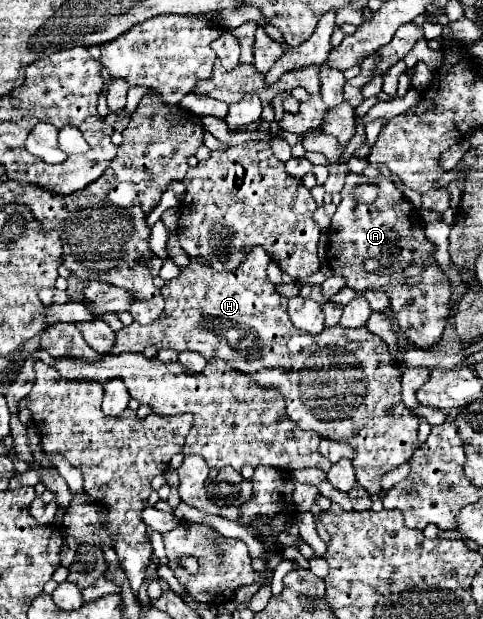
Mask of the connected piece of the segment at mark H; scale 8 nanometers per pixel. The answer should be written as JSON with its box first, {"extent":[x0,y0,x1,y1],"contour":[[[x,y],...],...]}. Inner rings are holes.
{"extent":[112,247,418,495],"contour":[[[254,247],[254,249],[246,255],[242,267],[240,267],[236,273],[216,273],[216,271],[212,271],[210,267],[206,267],[200,259],[192,259],[190,265],[180,273],[180,279],[178,279],[178,281],[168,281],[168,289],[164,289],[164,293],[168,293],[168,297],[166,297],[166,307],[164,307],[162,315],[160,315],[154,323],[148,323],[148,325],[140,325],[140,323],[134,321],[132,325],[122,327],[122,329],[116,333],[116,345],[114,345],[112,353],[114,353],[114,355],[126,353],[126,351],[138,351],[138,353],[142,353],[142,351],[144,351],[146,347],[150,347],[150,345],[154,345],[154,347],[158,347],[158,349],[160,349],[160,347],[170,347],[170,349],[176,349],[176,351],[188,351],[188,349],[192,349],[192,351],[202,353],[206,359],[212,359],[212,357],[224,359],[230,367],[234,367],[234,371],[242,371],[242,373],[254,375],[254,381],[256,381],[260,387],[278,389],[278,391],[280,391],[280,395],[282,395],[284,401],[286,401],[288,417],[294,419],[294,423],[296,423],[300,429],[306,429],[306,431],[312,429],[312,431],[318,433],[320,437],[328,437],[328,439],[332,439],[332,441],[348,443],[348,445],[356,451],[356,457],[352,459],[352,467],[354,467],[354,471],[356,471],[356,483],[362,485],[370,495],[378,495],[378,493],[382,491],[382,483],[380,483],[380,481],[382,481],[382,475],[386,475],[388,471],[392,471],[392,469],[396,469],[398,465],[406,463],[406,461],[412,457],[412,453],[416,451],[418,417],[416,417],[408,407],[404,407],[404,403],[402,403],[402,399],[400,399],[400,395],[402,395],[402,389],[400,389],[400,377],[402,377],[402,373],[398,371],[396,361],[394,361],[394,357],[390,355],[390,349],[388,349],[388,345],[384,343],[384,339],[378,337],[378,335],[374,335],[374,333],[370,333],[366,327],[344,329],[344,327],[338,327],[338,325],[336,325],[336,327],[324,327],[324,331],[322,331],[320,335],[294,333],[294,325],[292,325],[292,321],[290,321],[290,317],[288,317],[288,311],[286,311],[288,299],[282,297],[282,295],[276,291],[276,287],[270,285],[268,279],[266,279],[266,267],[268,267],[268,263],[270,263],[270,257],[266,255],[266,251],[264,251],[262,247]],[[180,283],[186,285],[184,293],[178,293],[180,289],[176,289]]]}

